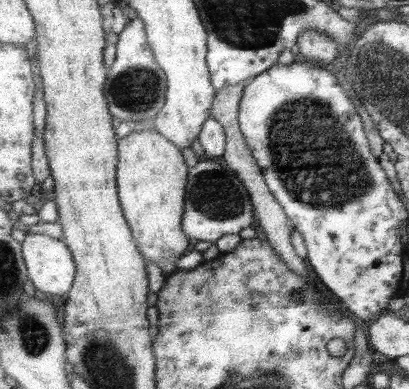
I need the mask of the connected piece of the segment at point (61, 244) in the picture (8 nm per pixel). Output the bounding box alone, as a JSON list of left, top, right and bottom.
[24,234,78,296]

